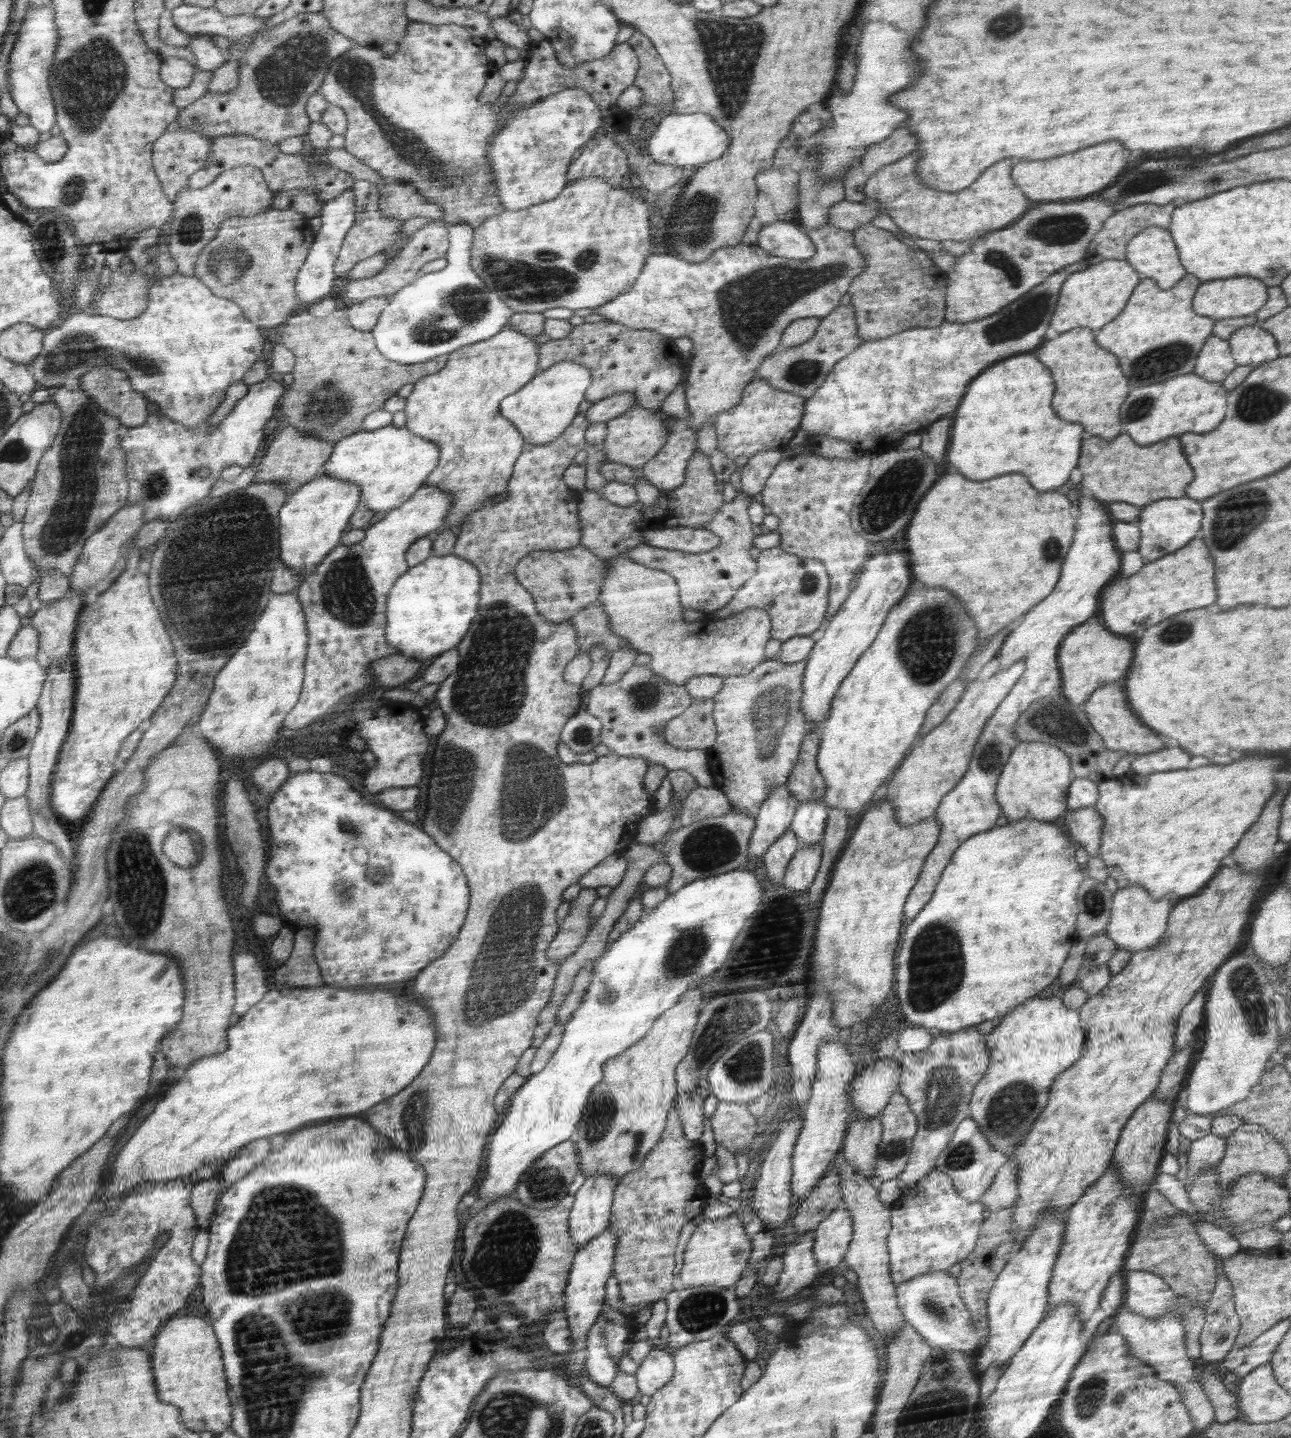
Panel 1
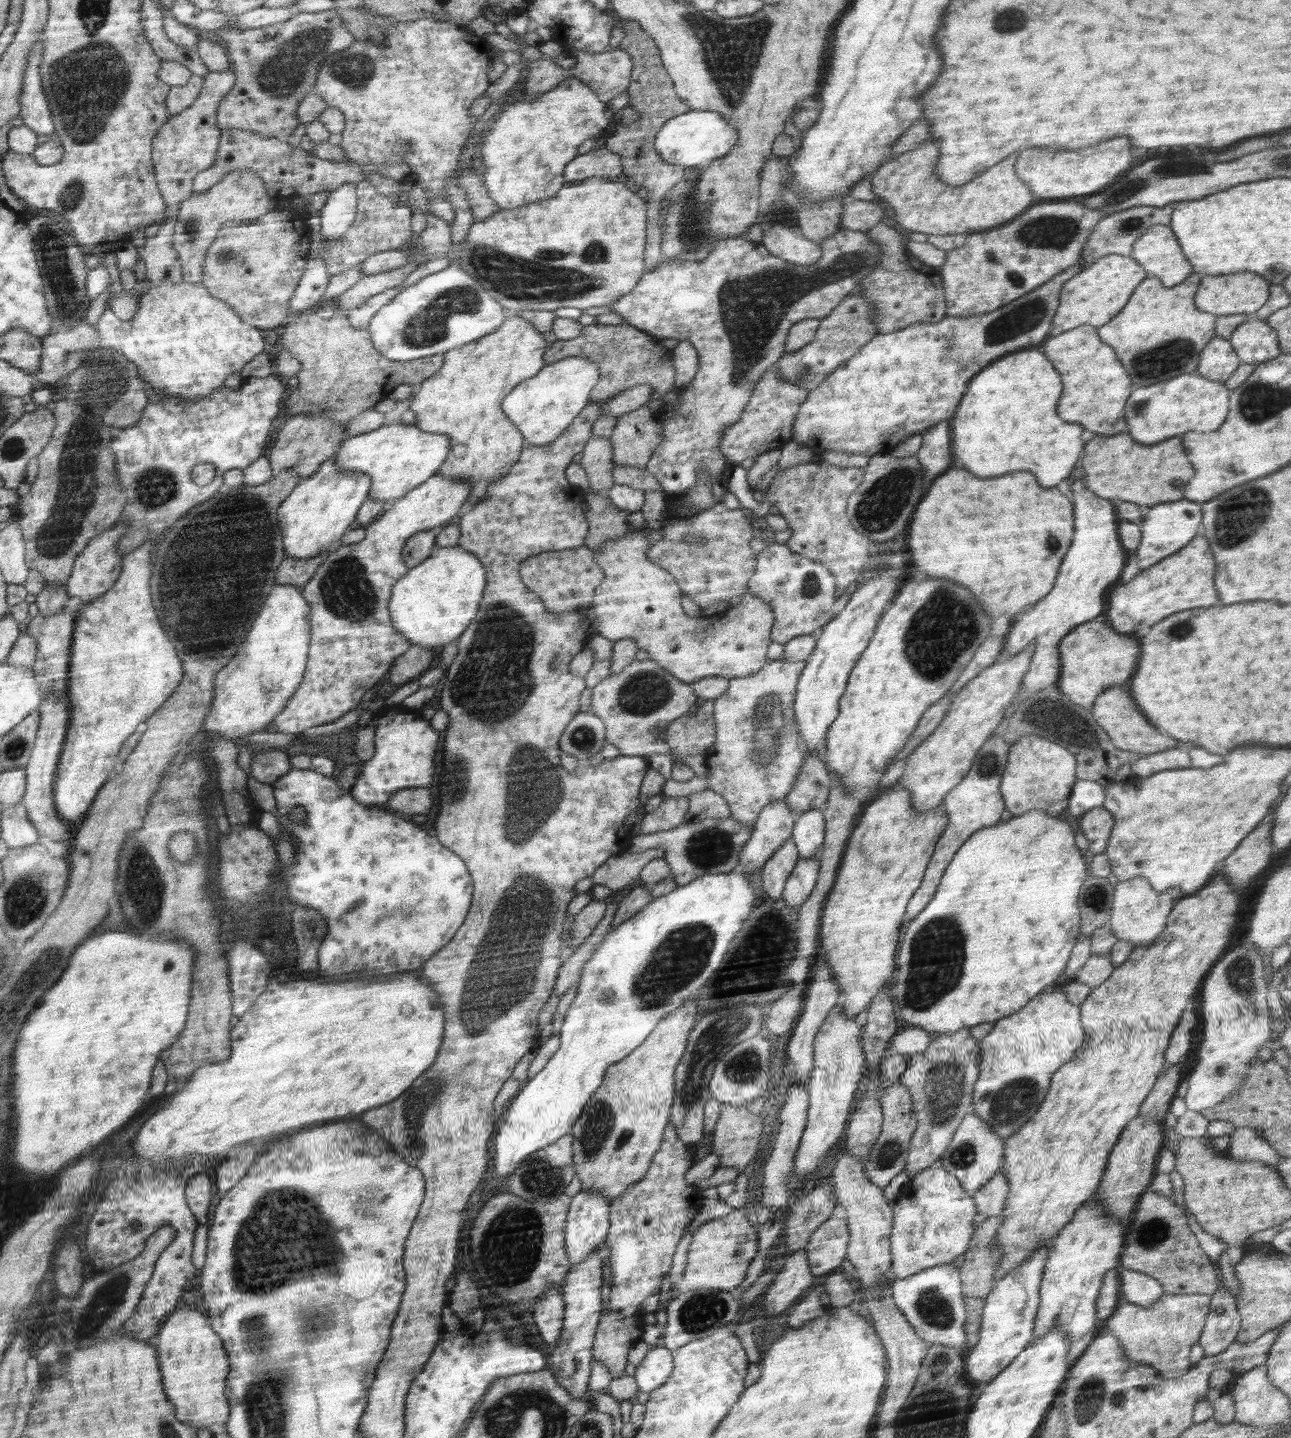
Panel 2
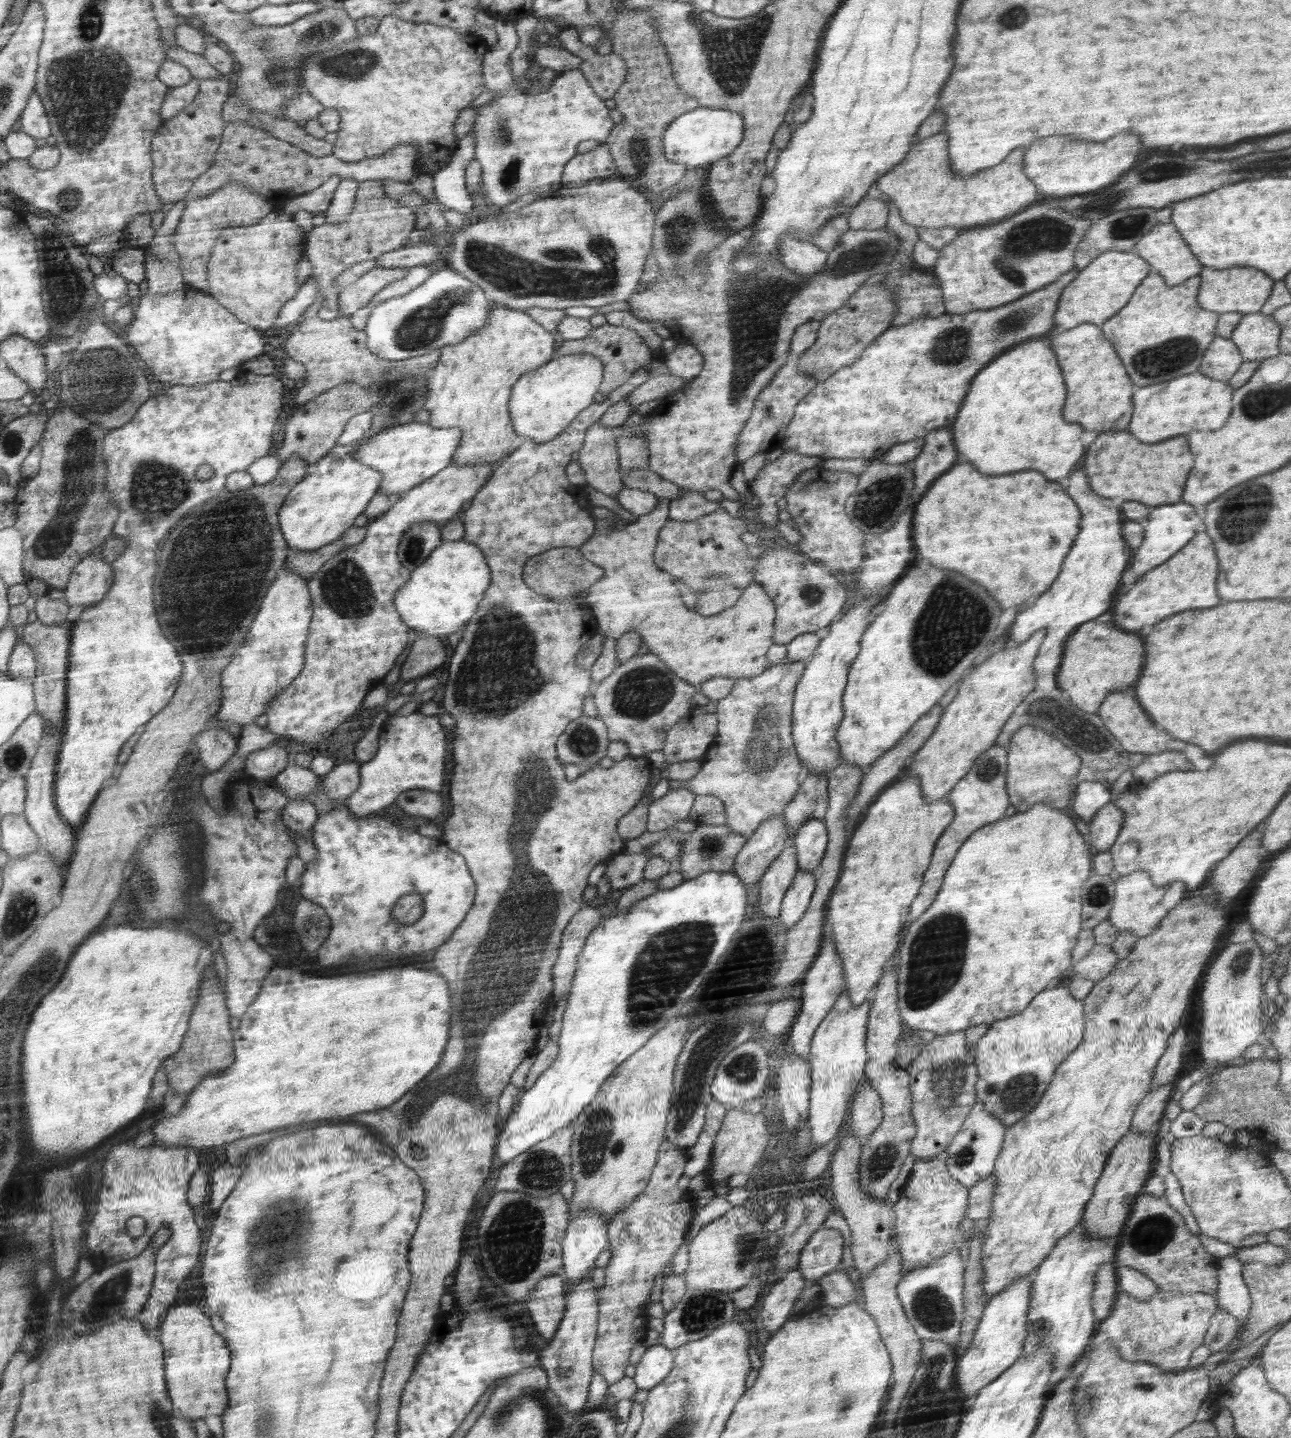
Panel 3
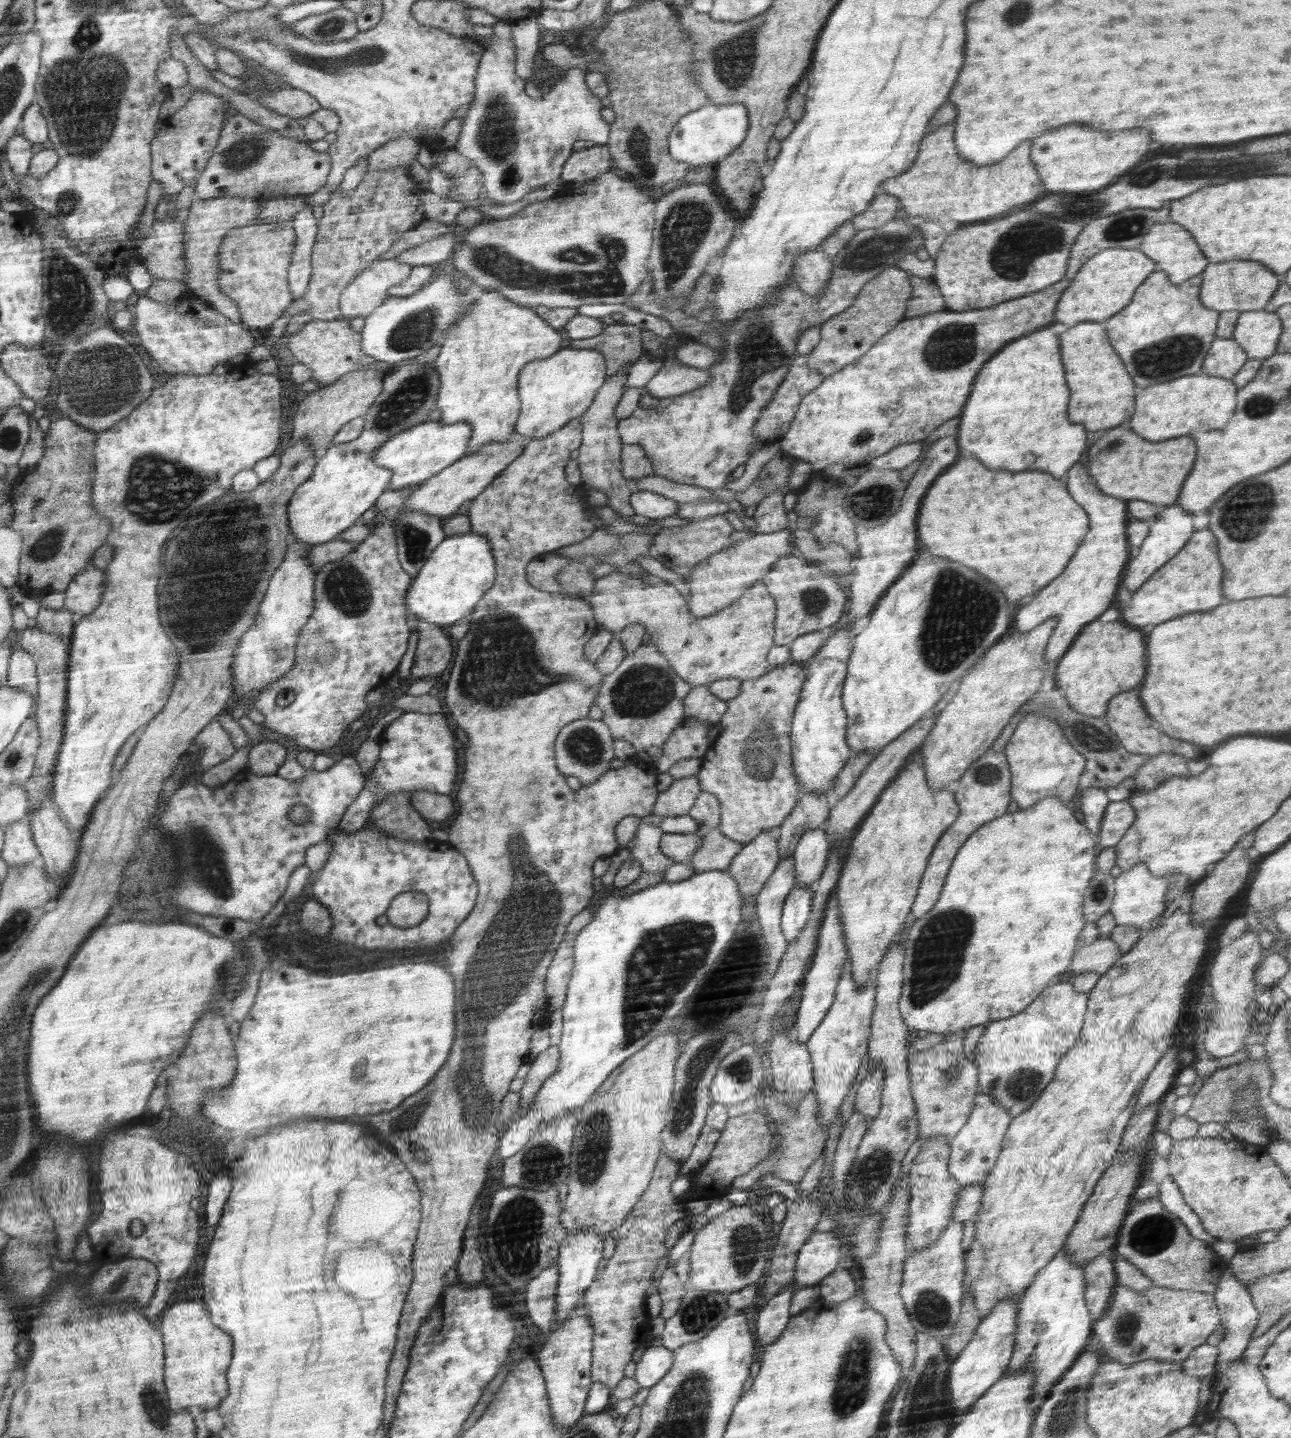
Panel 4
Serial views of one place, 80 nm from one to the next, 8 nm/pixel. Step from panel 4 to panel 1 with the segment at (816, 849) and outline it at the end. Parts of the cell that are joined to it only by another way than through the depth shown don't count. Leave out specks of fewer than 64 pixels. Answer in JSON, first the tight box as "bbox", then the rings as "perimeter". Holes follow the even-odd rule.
{"bbox":[790,802,827,847],"perimeter":[[[806,802],[806,804],[800,804],[800,806],[798,806],[790,828],[797,836],[800,847],[812,844],[814,841],[822,840],[827,816],[827,807],[822,802]]]}

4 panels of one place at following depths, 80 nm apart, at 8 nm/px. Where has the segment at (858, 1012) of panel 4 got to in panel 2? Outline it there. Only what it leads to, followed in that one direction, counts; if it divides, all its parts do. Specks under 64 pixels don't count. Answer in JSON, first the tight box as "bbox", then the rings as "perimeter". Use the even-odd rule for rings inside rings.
{"bbox":[793,1002,865,1180],"perimeter":[[[840,1002],[825,1020],[824,1026],[815,1039],[814,1067],[813,1072],[809,1074],[810,1081],[806,1084],[809,1092],[807,1125],[798,1145],[797,1154],[793,1158],[793,1170],[800,1180],[816,1172],[826,1152],[842,1136],[850,1116],[850,1106],[854,1102],[858,1080],[862,1078],[862,1070],[865,1070],[864,1054],[860,1048],[860,1028],[854,1022],[856,1016],[848,1018],[843,1014],[844,1006]]]}

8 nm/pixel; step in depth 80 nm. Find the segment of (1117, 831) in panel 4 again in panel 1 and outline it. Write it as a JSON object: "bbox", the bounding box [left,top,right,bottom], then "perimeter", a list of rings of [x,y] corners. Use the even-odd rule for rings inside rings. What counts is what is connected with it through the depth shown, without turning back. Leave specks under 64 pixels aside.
{"bbox":[1061,806,1103,857],"perimeter":[[[1090,806],[1075,811],[1066,810],[1061,818],[1071,840],[1081,844],[1088,856],[1096,857],[1103,831],[1103,816]]]}

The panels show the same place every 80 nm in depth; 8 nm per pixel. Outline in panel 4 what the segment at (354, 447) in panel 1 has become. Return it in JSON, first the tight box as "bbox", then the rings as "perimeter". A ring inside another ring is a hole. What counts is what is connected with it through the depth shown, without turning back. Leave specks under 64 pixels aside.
{"bbox":[373,420,471,490],"perimeter":[[[428,420],[415,427],[407,428],[398,435],[392,435],[386,443],[382,443],[373,452],[373,460],[382,468],[392,471],[388,490],[402,490],[426,482],[458,459],[462,459],[467,454],[471,432],[471,424],[467,422],[442,424]]]}

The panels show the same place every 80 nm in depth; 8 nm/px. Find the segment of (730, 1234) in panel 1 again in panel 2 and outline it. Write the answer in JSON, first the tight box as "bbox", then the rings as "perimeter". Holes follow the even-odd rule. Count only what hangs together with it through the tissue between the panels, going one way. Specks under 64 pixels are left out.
{"bbox":[678,1209,758,1293],"perimeter":[[[733,1209],[730,1214],[710,1220],[698,1228],[688,1248],[686,1270],[678,1282],[679,1292],[699,1288],[714,1288],[736,1293],[736,1286],[744,1280],[750,1260],[758,1252],[758,1238],[754,1226],[744,1216],[744,1209]]]}

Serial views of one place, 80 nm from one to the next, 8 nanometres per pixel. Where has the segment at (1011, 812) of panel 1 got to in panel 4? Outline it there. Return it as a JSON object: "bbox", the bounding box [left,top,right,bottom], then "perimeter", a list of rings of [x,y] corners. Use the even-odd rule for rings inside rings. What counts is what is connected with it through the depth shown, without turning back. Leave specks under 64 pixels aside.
{"bbox":[1004,712,1086,810],"perimeter":[[[1037,712],[1027,714],[1012,732],[1004,754],[1012,774],[1011,798],[1021,810],[1028,809],[1047,797],[1056,797],[1068,804],[1077,793],[1086,759],[1068,743],[1053,718]]]}

